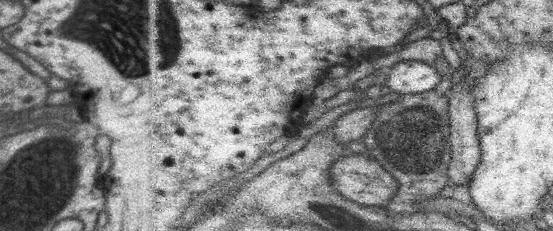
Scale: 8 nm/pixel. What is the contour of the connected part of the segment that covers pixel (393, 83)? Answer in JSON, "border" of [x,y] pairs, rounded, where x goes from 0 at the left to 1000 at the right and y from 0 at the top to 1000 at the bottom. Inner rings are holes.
{"border":[[[761,260],[722,268],[702,316],[698,364],[723,407],[763,407],[790,385],[801,351],[785,277]]]}

